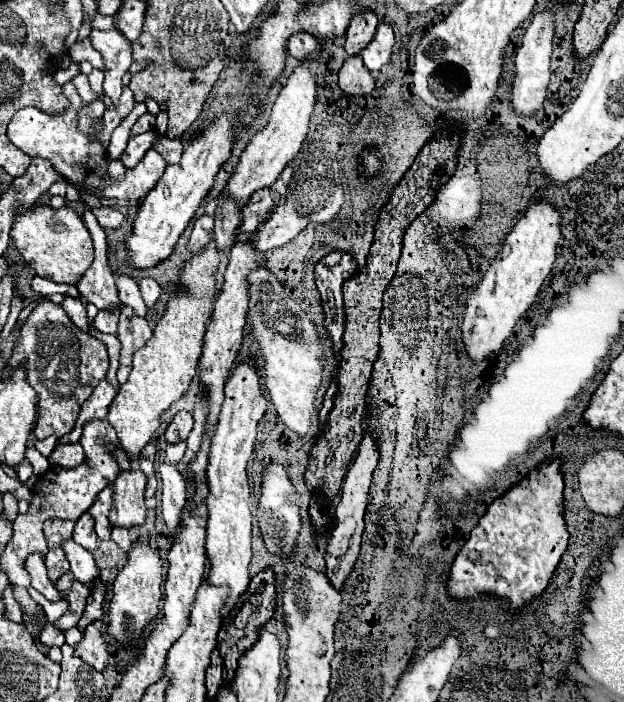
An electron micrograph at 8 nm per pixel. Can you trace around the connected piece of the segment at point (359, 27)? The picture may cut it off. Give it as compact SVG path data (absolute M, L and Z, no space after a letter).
M361 10L359 14L353 16L349 28L347 28L347 42L345 42L345 52L349 56L359 54L375 36L377 30L377 16L371 10Z

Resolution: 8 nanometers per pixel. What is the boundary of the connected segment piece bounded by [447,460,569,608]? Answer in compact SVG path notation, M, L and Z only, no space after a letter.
M559 460L543 462L535 472L529 474L527 480L511 488L503 498L497 498L487 508L487 514L473 528L471 538L465 542L465 546L461 548L461 552L457 554L451 566L451 578L449 578L447 590L453 598L473 598L481 590L489 590L495 596L509 600L511 608L521 608L531 598L541 596L569 540L569 532L561 514L563 512L563 476L559 468L561 468Z

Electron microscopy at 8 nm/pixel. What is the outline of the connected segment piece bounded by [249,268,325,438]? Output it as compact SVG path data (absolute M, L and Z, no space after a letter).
M259 268L249 274L249 294L249 322L263 350L265 386L281 422L299 438L305 438L309 432L311 416L315 412L315 396L321 386L321 370L325 366L325 354L317 336L317 326L307 318L301 306L285 294L283 286L267 268Z

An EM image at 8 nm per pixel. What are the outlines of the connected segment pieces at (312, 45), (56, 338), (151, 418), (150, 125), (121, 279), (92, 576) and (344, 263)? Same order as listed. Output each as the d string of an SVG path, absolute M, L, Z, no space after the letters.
M297 32L287 42L287 54L297 60L311 60L319 54L319 50L321 48L319 48L317 40L307 32Z
M43 300L35 306L25 326L21 328L21 340L15 342L13 356L7 362L5 370L23 360L27 360L27 380L39 394L39 418L33 434L39 440L47 436L61 438L69 434L75 426L83 402L105 378L105 372L109 368L105 344L101 340L95 340L91 334L81 332L59 304Z
M211 242L201 254L185 262L185 268L179 276L179 294L171 296L169 306L163 318L157 322L151 340L135 352L129 380L119 388L119 394L109 408L107 420L117 430L121 448L127 452L133 464L137 462L141 448L151 440L153 432L159 428L161 414L187 392L189 382L197 372L199 356L203 350L205 324L213 310L217 264L219 254L215 250L215 242Z
M147 112L147 114L143 114L143 116L135 122L131 134L135 136L135 134L141 134L141 132L149 132L149 130L153 130L153 128L155 128L155 116Z
M115 274L115 284L117 284L117 290L119 290L119 298L123 304L131 306L139 316L145 316L147 314L147 306L141 298L141 292L137 288L137 284L127 278L127 276L121 276L121 274Z
M65 540L63 542L63 550L65 556L71 564L71 572L73 576L83 582L91 592L95 590L95 580L99 580L99 568L95 564L95 558L91 556L91 552L83 550L79 544L75 544L73 540Z
M331 252L315 266L317 288L325 306L325 326L333 340L335 356L339 356L343 348L343 328L345 328L345 310L341 286L349 280L357 270L357 262L347 252Z

